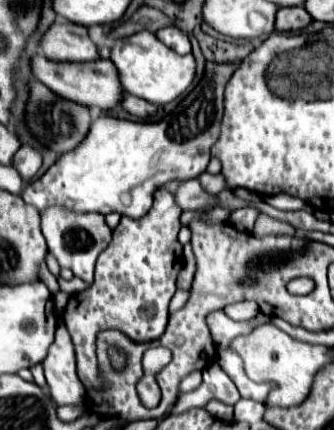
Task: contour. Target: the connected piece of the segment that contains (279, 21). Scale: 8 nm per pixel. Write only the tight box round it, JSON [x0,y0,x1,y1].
[276,6,312,32]

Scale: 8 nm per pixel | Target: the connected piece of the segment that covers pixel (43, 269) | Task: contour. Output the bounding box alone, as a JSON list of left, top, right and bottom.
[40,263,60,294]

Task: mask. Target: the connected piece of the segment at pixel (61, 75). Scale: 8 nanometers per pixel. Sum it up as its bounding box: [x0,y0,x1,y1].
[30,54,122,110]

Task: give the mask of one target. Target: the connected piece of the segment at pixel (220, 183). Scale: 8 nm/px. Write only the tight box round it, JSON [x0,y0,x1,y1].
[198,172,228,194]

